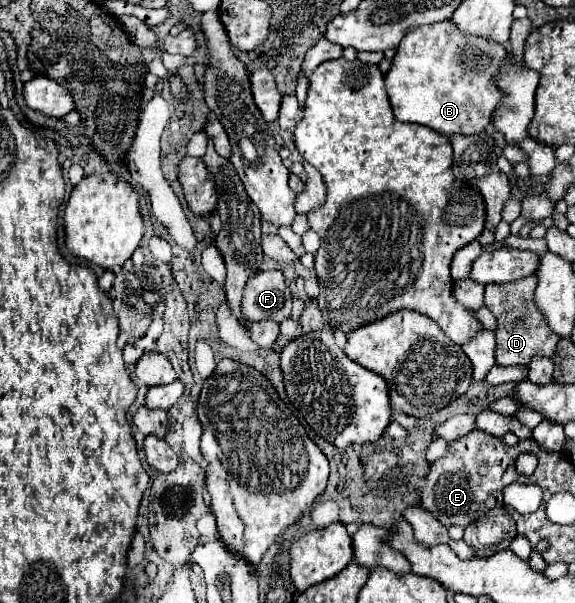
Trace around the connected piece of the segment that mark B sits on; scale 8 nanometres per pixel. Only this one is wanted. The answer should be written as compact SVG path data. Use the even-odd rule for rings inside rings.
M452 20L408 30L386 74L386 90L394 116L400 122L430 126L446 136L482 132L504 100L502 90L492 80L498 76L506 54L506 46L484 40L482 36L462 34Z

